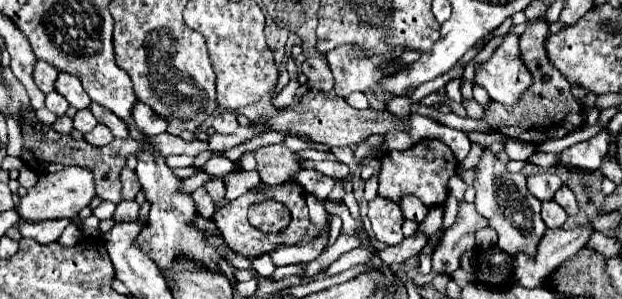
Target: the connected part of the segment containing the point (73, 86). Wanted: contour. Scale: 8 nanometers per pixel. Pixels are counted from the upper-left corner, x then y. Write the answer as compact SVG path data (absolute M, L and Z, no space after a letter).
M62 72L62 74L58 76L54 88L56 88L56 92L60 92L60 94L70 102L70 106L74 106L74 108L78 108L78 110L90 106L90 98L88 98L88 94L84 92L80 80L76 80L76 76Z

